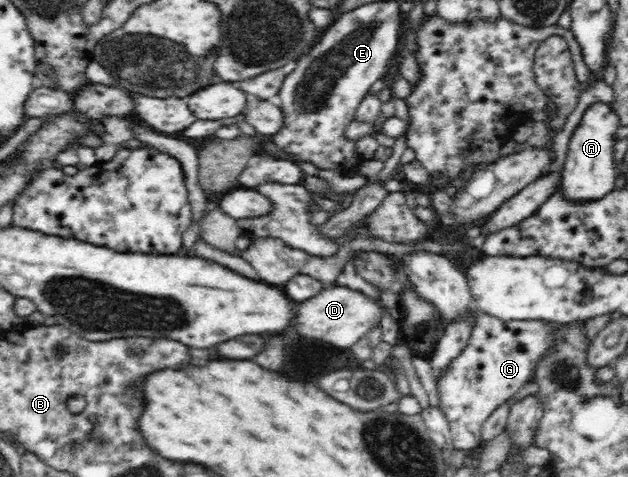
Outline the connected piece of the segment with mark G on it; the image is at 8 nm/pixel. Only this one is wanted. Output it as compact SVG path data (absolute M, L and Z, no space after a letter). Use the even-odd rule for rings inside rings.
M479 313L473 325L468 346L464 348L459 357L451 360L445 374L435 380L434 388L439 396L439 409L449 422L452 432L452 446L455 449L469 452L479 446L482 441L481 433L483 423L491 414L510 400L518 390L527 382L534 380L534 371L537 363L547 352L555 346L555 330L553 325L541 320L511 320L503 321L495 316Z

